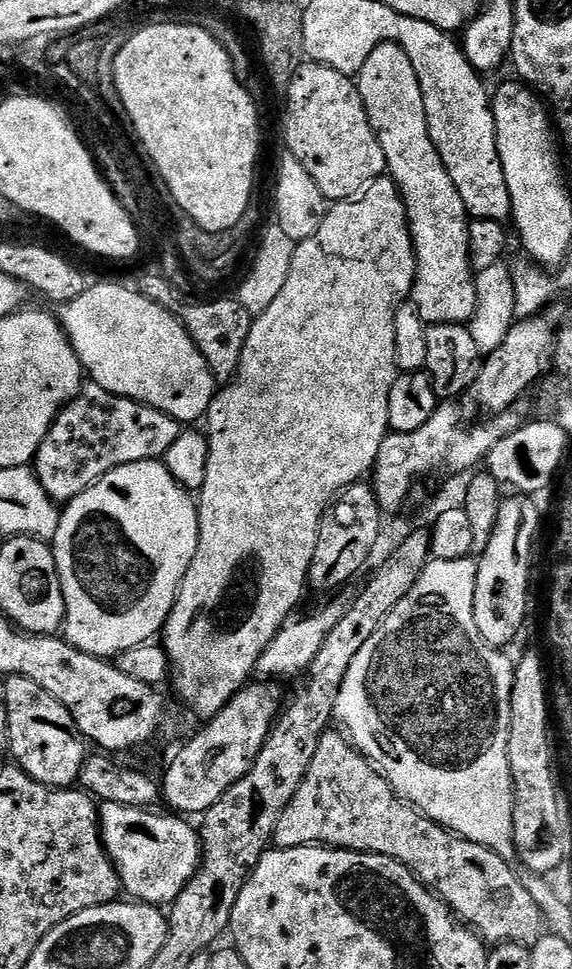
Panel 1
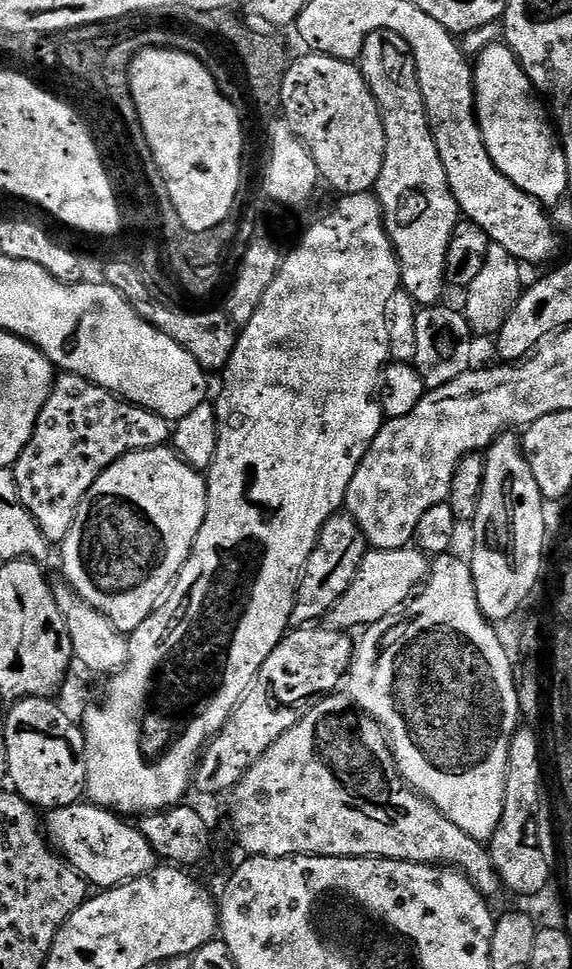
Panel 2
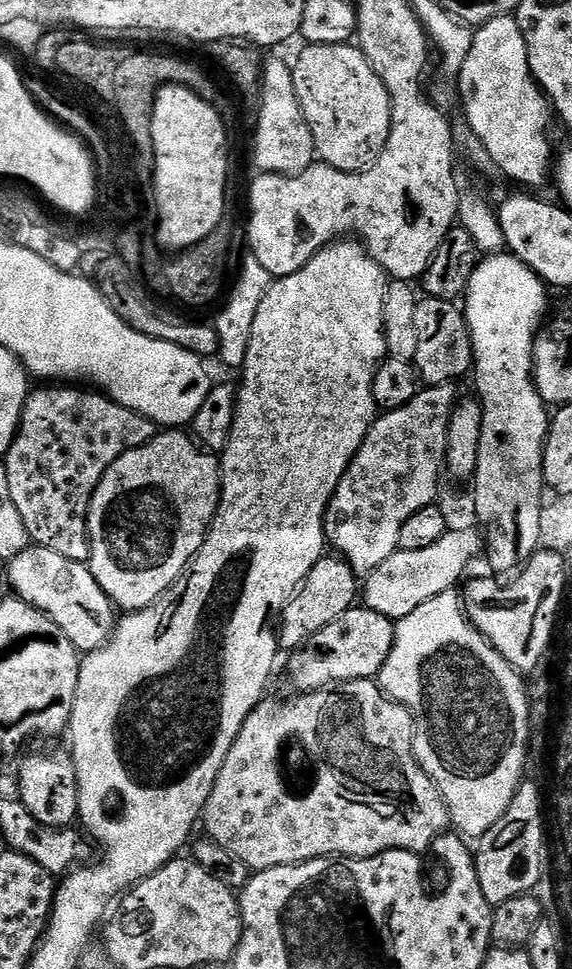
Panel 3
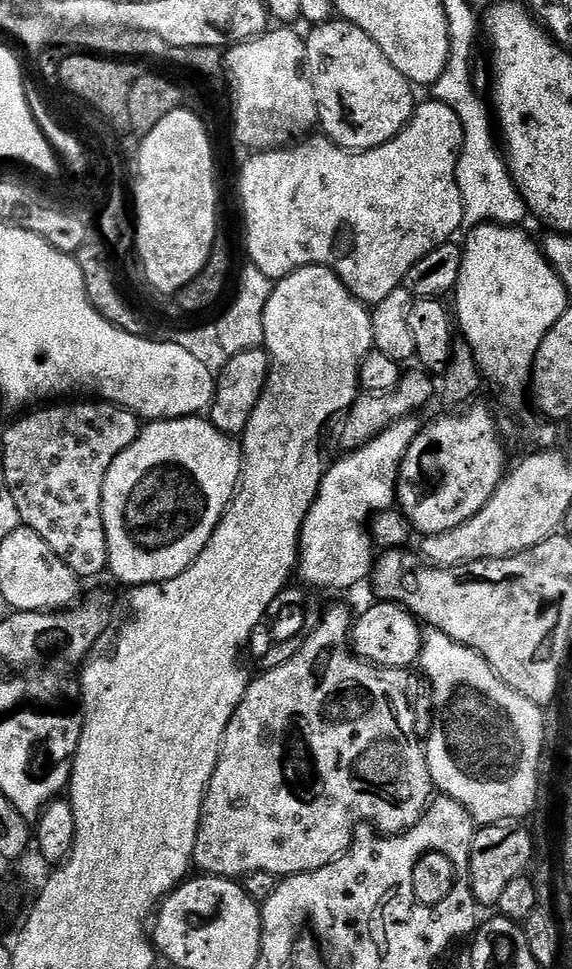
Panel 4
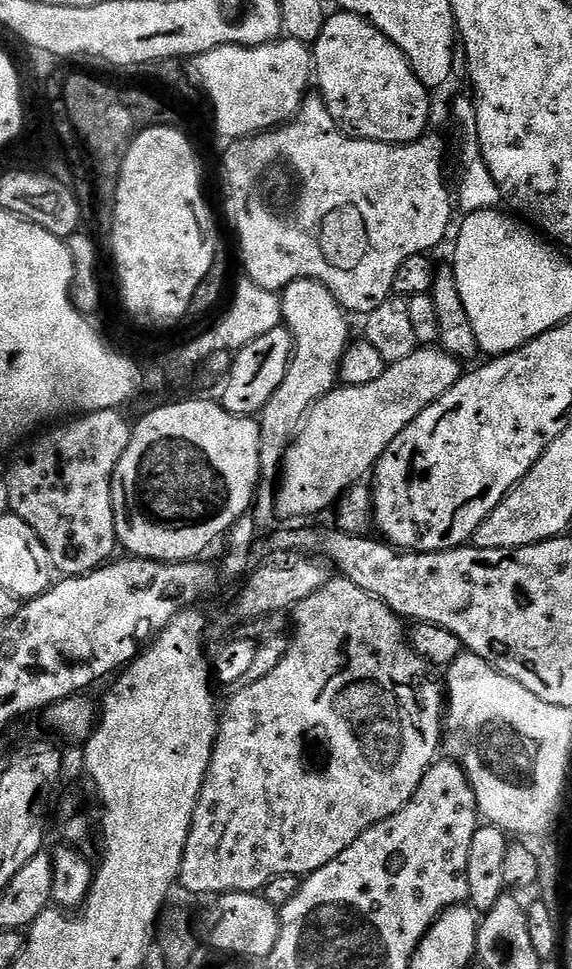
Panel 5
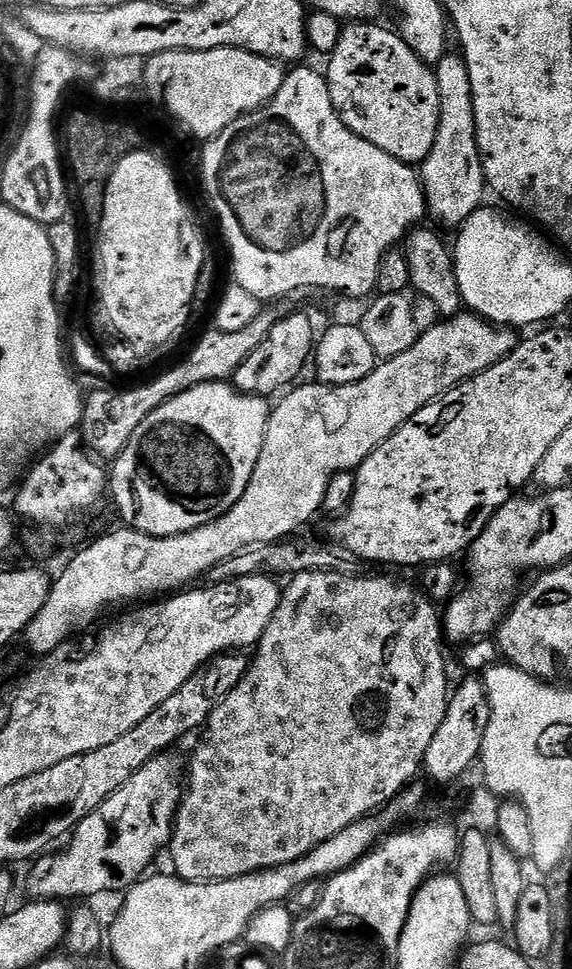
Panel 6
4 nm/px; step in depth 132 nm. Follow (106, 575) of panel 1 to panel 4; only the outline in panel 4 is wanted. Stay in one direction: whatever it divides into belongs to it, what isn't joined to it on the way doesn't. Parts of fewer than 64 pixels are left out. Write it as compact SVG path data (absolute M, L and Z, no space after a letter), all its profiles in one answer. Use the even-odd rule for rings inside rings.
M194 415L145 423L134 443L114 458L114 466L110 466L102 486L102 522L106 526L110 576L127 586L161 584L163 580L178 578L210 542L240 486L243 465L241 445L219 432L211 419Z

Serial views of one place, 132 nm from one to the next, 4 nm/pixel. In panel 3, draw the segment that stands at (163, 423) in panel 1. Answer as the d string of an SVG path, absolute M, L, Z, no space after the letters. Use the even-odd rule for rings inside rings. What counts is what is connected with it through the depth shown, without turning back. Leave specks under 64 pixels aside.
M40 386L37 392L36 389L29 391L14 442L2 457L10 498L22 518L22 526L26 526L29 541L46 550L54 550L54 554L62 554L62 558L87 561L90 550L88 511L106 470L110 470L122 454L150 443L157 434L158 426L150 418L95 391L80 386Z

